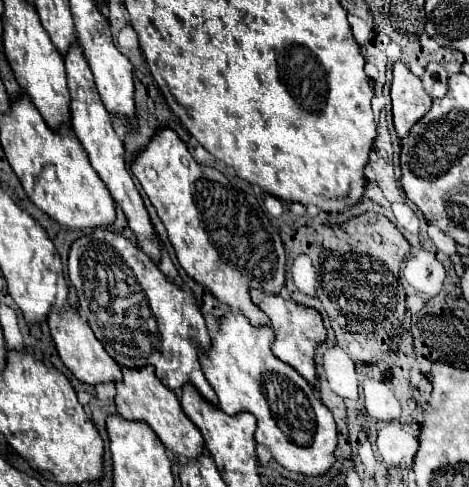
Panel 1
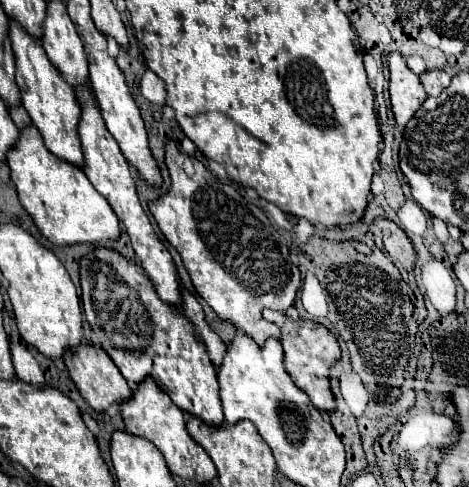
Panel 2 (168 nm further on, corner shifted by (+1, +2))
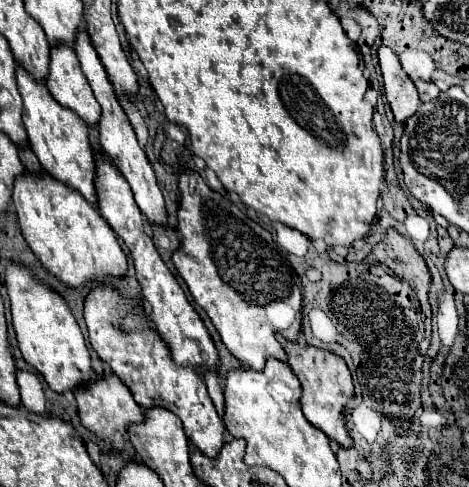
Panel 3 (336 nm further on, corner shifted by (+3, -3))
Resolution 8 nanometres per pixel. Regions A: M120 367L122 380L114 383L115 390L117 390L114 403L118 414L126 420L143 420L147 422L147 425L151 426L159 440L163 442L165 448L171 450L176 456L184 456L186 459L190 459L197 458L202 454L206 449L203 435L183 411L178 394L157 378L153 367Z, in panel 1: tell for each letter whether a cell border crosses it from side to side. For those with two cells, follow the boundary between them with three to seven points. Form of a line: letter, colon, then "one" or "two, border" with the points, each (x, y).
A: one

